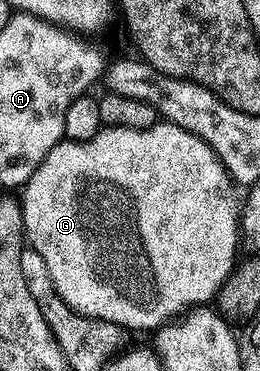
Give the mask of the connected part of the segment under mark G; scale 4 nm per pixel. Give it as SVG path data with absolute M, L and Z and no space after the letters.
M159 121L148 129L103 127L96 133L96 137L92 137L92 141L58 143L48 153L48 157L40 161L36 173L28 177L26 186L20 191L24 239L36 253L40 253L40 257L44 257L44 265L48 265L48 277L52 277L56 293L60 293L62 300L76 313L93 319L103 319L123 329L131 327L134 331L153 332L186 315L191 309L209 304L234 270L234 254L239 254L240 251L240 203L237 198L234 200L234 191L236 192L235 184L214 150L203 139L180 129L174 123Z

